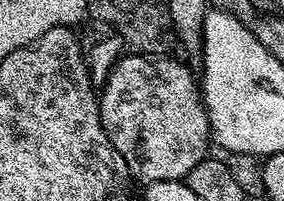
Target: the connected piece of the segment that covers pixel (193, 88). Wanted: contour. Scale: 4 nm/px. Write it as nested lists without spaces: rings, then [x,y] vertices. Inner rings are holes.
[[[176,56],[167,57],[128,57],[117,62],[115,72],[113,73],[111,82],[111,91],[109,102],[104,105],[105,111],[113,113],[113,137],[112,142],[115,143],[115,151],[119,151],[119,155],[123,155],[123,163],[127,163],[129,174],[138,182],[148,183],[151,181],[179,181],[189,174],[191,167],[195,167],[195,163],[199,163],[203,158],[210,156],[211,138],[209,135],[209,116],[205,110],[205,99],[201,91],[198,78],[193,77],[193,73],[181,61],[176,61]]]

